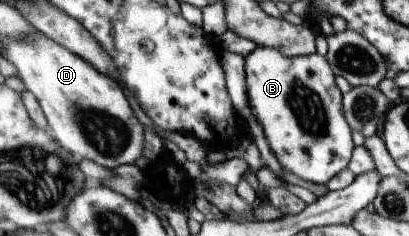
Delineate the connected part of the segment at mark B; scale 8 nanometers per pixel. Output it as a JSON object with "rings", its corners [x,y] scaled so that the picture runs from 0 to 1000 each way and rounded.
{"rings":[[[626,199],[601,242],[609,441],[643,534],[658,627],[694,716],[770,780],[804,780],[856,703],[870,623],[807,258],[775,225],[704,242],[672,199]]]}

